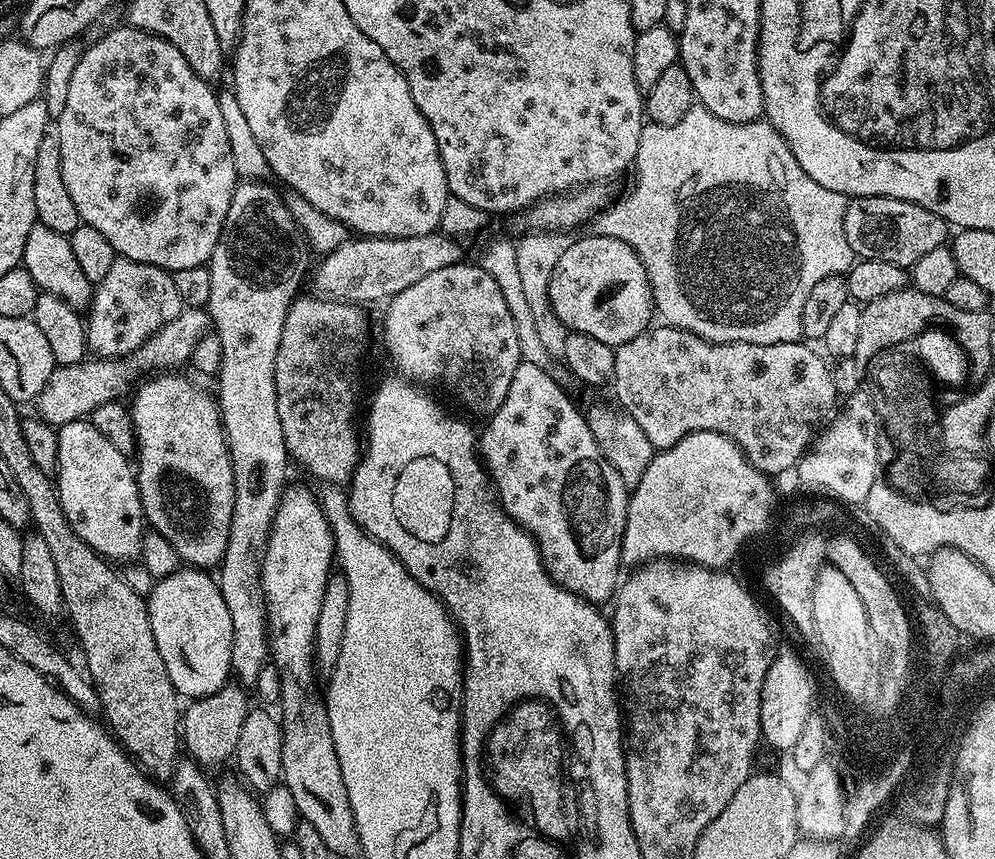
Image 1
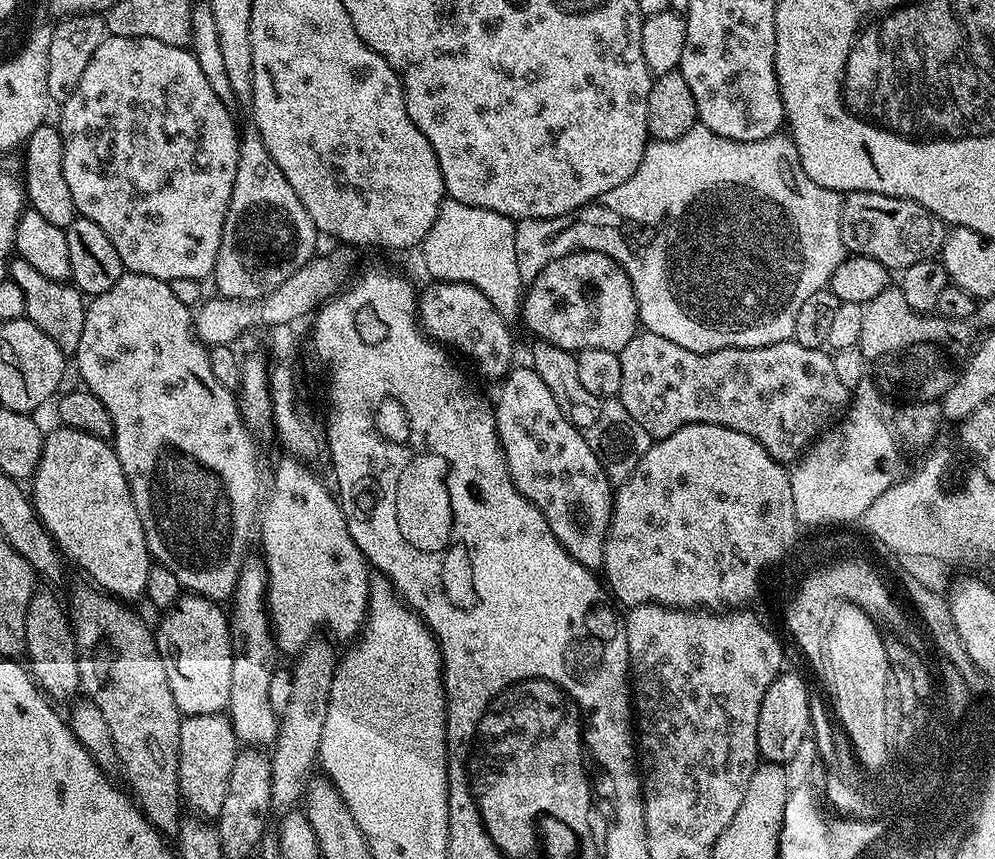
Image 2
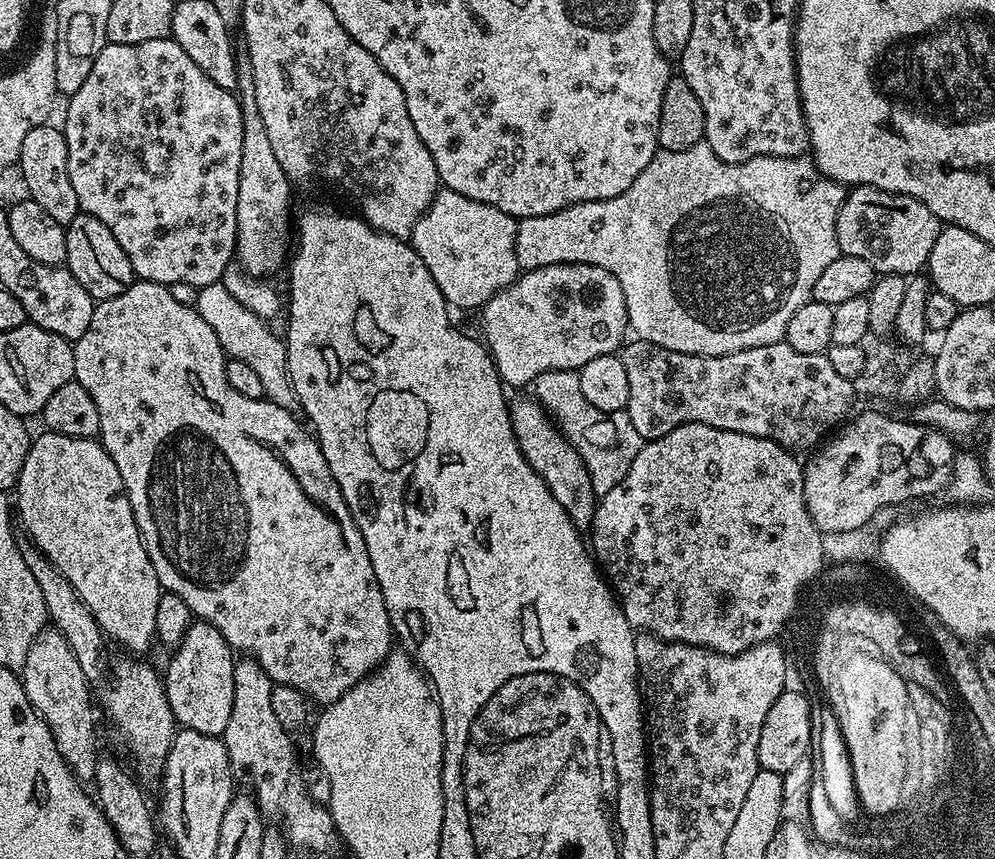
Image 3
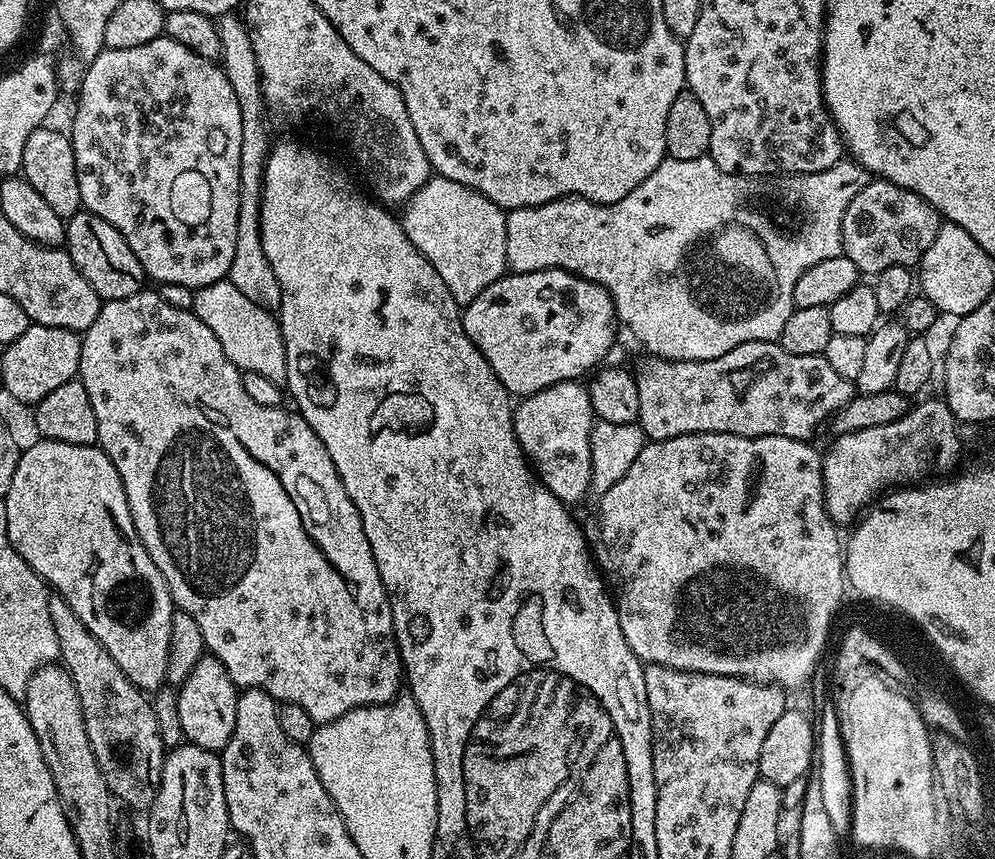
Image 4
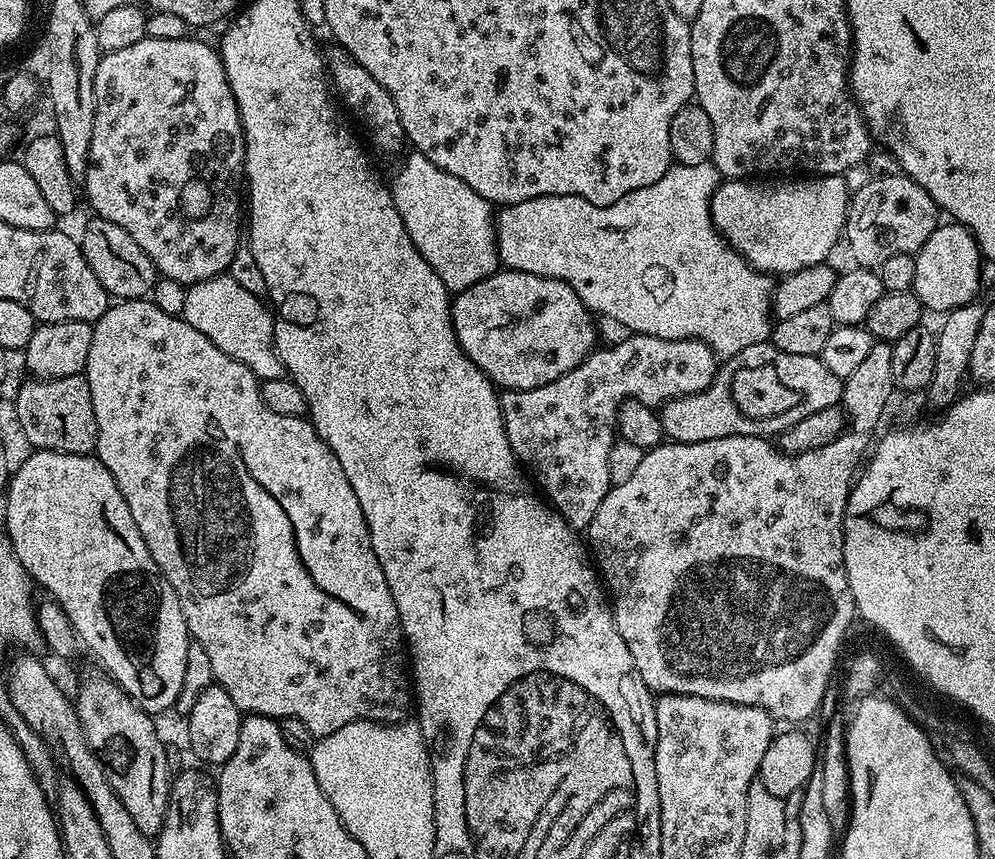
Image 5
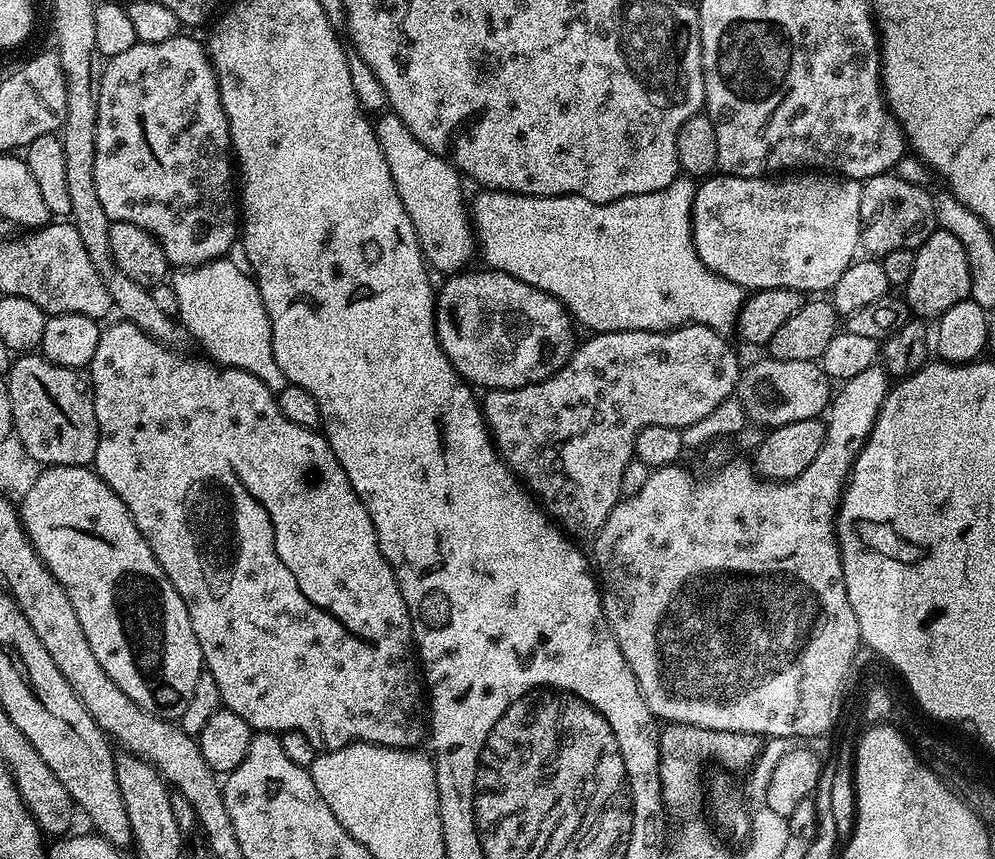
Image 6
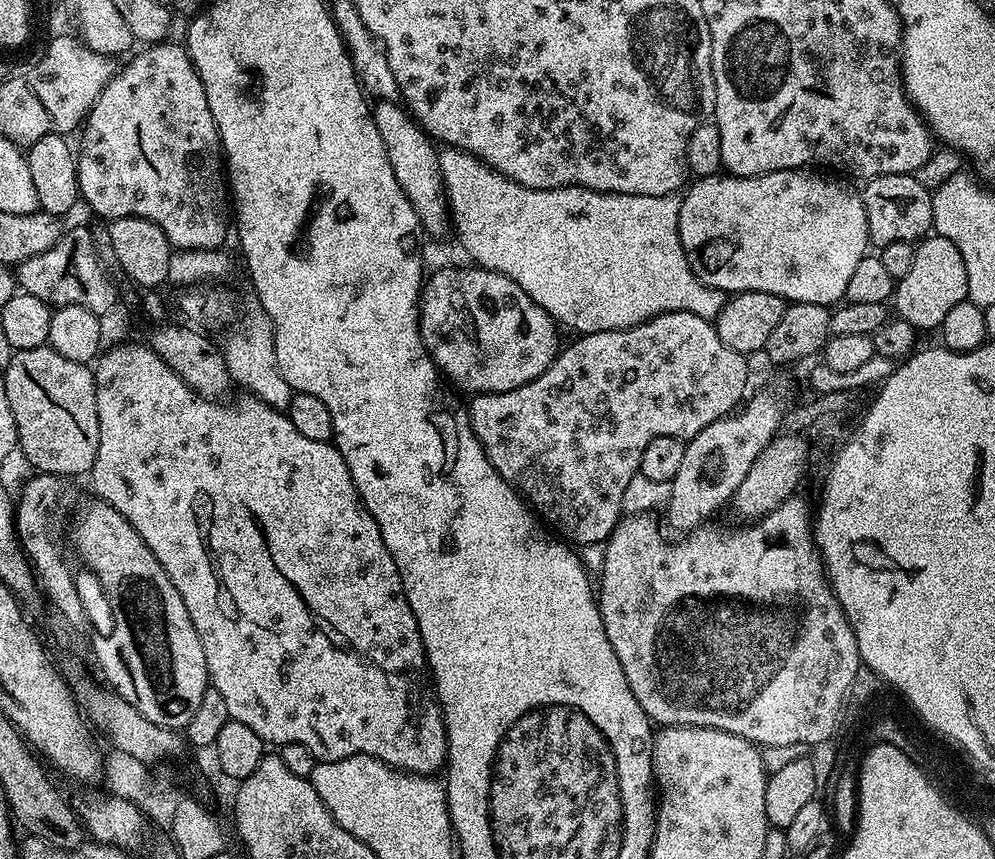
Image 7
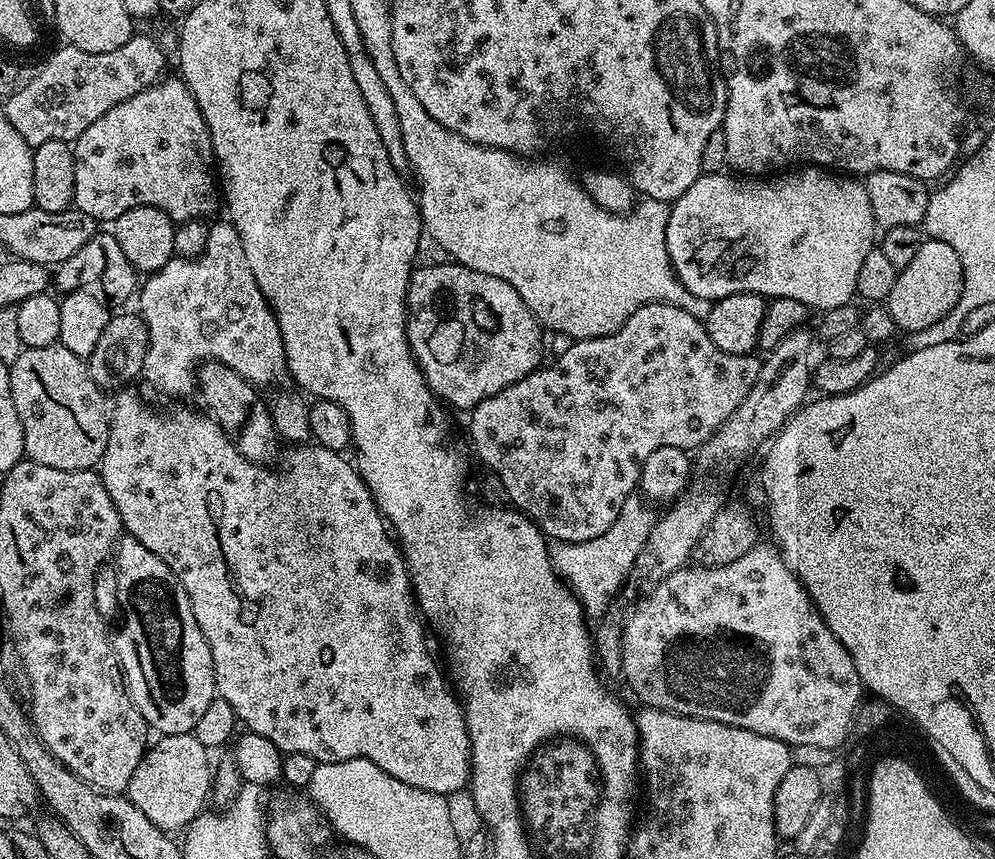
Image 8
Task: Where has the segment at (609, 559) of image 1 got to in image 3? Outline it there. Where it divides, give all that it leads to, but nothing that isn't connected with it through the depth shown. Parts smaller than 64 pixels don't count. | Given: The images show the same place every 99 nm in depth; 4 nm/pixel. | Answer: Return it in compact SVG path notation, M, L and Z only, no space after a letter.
M535 398L513 399L510 411L512 429L526 462L543 478L550 494L554 494L554 498L558 498L562 510L566 510L566 514L570 514L570 518L576 523L577 528L591 529L598 497L578 450L560 431L554 423L553 417L549 415L539 400Z

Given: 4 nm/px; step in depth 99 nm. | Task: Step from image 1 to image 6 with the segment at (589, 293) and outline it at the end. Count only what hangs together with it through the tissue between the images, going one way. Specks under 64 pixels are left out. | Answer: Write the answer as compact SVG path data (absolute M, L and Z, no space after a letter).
M472 271L449 275L436 292L436 337L456 373L480 390L521 388L554 375L574 351L574 321L567 308L550 294L505 272Z

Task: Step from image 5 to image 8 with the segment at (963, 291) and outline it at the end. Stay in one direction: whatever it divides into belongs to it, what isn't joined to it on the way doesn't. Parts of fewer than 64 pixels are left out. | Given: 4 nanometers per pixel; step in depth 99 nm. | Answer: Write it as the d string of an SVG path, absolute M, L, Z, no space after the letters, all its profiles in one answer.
M926 238L918 249L918 255L897 271L894 290L890 290L886 307L901 333L921 332L954 310L963 289L964 275L958 254L954 254L954 249L946 246L946 242Z

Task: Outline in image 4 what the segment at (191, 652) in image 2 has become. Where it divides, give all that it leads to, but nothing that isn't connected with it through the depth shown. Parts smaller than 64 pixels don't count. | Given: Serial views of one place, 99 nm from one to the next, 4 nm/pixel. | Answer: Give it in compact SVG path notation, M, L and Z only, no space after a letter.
M205 654L190 670L190 678L179 685L176 696L176 716L180 719L180 728L184 731L183 739L194 746L202 746L202 750L210 750L217 754L223 752L226 742L234 734L234 710L238 689L236 683L226 674L226 666L218 662L218 658Z

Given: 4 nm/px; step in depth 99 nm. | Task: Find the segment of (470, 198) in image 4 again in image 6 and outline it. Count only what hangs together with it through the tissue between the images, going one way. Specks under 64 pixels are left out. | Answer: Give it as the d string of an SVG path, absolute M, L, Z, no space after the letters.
M387 114L374 127L378 146L382 146L382 154L386 158L386 166L390 166L390 174L394 186L398 190L398 198L402 198L402 206L406 206L406 214L410 214L410 222L414 222L414 230L418 234L420 248L424 259L433 269L443 274L455 274L467 269L468 264L478 252L474 235L474 225L470 219L470 208L464 204L464 188L460 185L461 173L444 157L426 150L410 130L394 114Z

